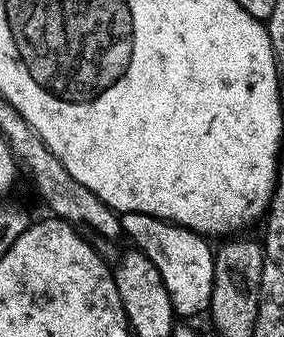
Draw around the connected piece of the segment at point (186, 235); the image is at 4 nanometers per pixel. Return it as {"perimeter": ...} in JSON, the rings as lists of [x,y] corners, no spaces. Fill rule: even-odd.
{"perimeter":[[[123,213],[120,218],[121,232],[128,240],[129,237],[133,240],[132,248],[147,255],[147,259],[151,259],[151,263],[159,267],[159,275],[173,300],[174,314],[181,319],[189,319],[185,317],[193,317],[196,313],[204,314],[209,308],[213,286],[214,246],[201,234],[171,221],[159,219],[155,215]]]}

